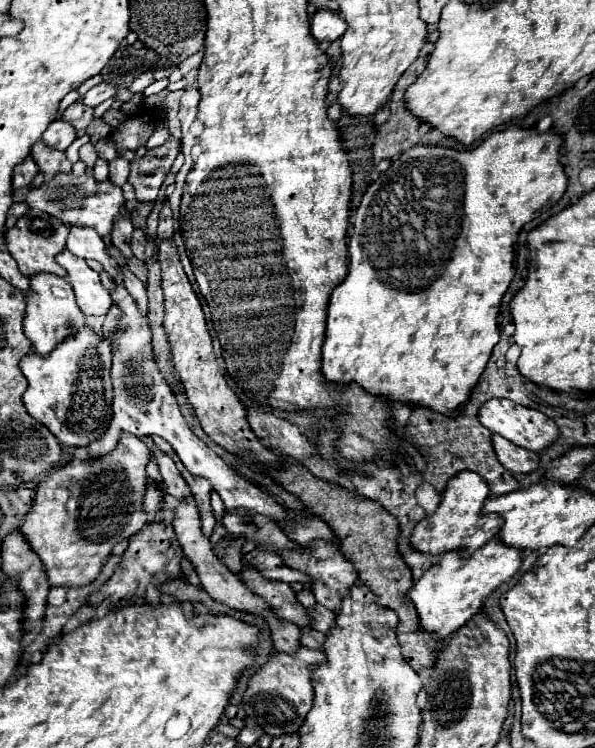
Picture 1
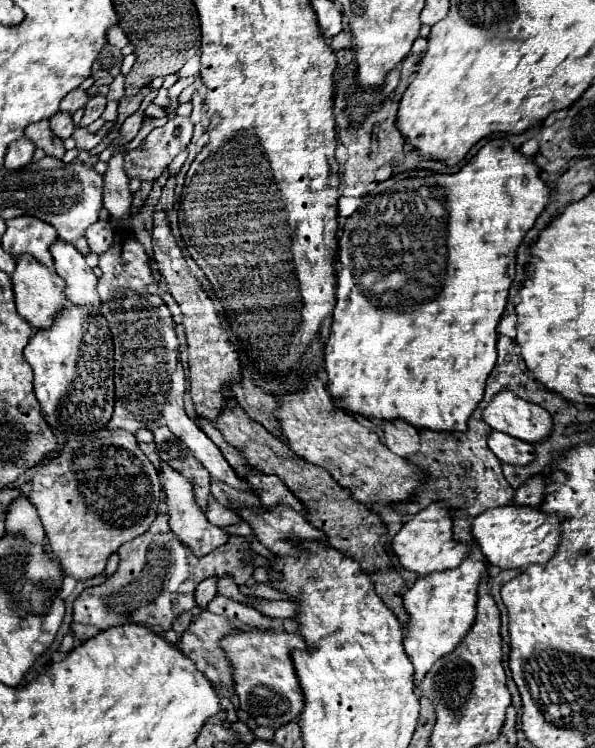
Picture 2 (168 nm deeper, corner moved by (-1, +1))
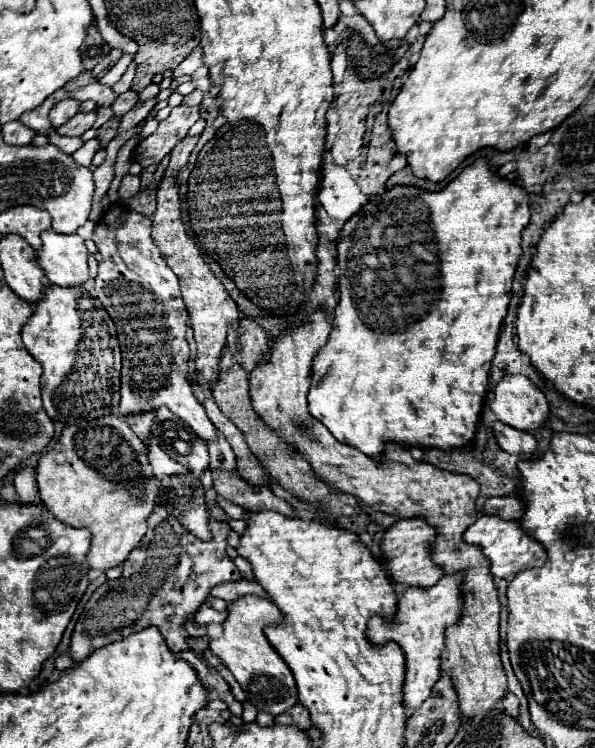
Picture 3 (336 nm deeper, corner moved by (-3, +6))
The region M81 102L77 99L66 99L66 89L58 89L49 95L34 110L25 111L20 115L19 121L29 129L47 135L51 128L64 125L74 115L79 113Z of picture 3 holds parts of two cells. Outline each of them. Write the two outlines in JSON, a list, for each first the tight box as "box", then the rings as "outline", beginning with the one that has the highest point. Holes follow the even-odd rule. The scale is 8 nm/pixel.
[{"box":[19,88,66,135],"outline":[[[61,88],[55,91],[54,94],[49,95],[34,110],[25,111],[25,114],[20,115],[19,121],[37,134],[43,133],[47,135],[49,130],[53,128],[49,118],[49,112],[55,103],[59,103],[63,99],[66,99],[66,89]]]},{"box":[49,99,81,128],"outline":[[[63,99],[59,103],[55,103],[49,112],[49,118],[53,128],[64,125],[69,119],[73,119],[74,115],[79,113],[81,102],[77,99]]]}]

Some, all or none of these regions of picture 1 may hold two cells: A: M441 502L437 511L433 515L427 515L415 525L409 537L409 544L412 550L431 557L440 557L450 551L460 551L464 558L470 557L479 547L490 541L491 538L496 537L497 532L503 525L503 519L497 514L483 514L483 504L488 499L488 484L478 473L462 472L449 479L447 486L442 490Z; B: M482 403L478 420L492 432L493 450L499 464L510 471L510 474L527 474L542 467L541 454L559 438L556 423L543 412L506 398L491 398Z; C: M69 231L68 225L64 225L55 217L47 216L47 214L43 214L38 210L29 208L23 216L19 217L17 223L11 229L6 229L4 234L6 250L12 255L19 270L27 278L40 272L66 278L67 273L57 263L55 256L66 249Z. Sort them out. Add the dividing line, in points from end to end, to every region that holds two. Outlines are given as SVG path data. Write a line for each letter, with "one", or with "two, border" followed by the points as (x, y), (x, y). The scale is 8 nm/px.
A: one
B: two, border (492, 433), (498, 433), (512, 442), (540, 454)
C: one

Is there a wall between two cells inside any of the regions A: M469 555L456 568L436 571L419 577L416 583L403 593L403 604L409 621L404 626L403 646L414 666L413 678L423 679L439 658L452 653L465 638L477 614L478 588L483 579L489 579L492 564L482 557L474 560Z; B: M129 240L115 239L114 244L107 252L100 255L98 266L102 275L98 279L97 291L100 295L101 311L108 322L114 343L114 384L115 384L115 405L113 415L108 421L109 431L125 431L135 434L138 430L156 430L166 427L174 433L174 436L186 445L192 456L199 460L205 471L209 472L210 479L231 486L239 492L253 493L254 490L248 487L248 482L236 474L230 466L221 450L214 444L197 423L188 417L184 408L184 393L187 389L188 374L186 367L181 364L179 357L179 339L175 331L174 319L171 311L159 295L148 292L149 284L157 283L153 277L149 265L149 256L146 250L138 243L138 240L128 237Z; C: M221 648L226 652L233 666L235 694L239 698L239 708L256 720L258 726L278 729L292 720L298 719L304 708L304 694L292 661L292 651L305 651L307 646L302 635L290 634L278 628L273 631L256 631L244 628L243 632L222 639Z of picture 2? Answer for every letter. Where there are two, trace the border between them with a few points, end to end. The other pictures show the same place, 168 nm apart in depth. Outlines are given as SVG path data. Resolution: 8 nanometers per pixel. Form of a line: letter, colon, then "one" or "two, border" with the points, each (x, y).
A: one
B: one
C: one

